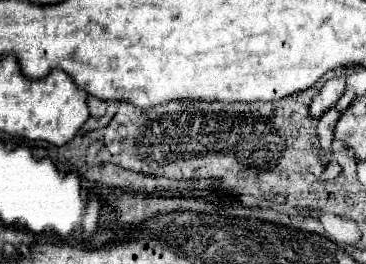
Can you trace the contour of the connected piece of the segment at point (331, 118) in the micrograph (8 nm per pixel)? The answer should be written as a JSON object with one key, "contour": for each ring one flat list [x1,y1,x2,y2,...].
{"contour":[[333,106,331,110,327,110,327,112,319,118,319,124,317,124,317,134,319,134,319,142,321,142,321,148,323,148,323,150,331,150,333,130,335,130,335,124,337,124,339,116,341,116,341,112]]}

